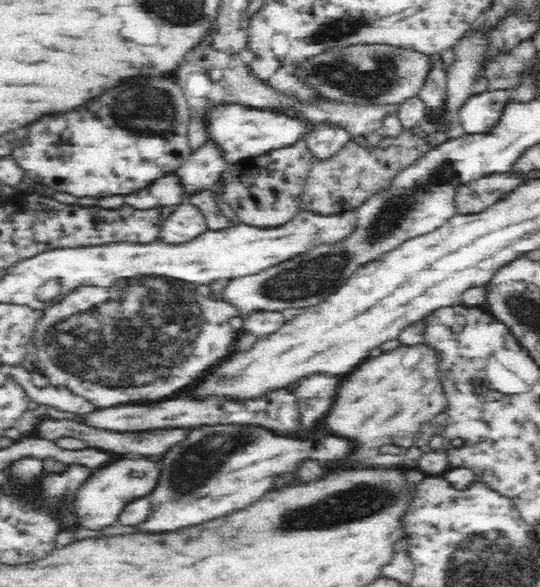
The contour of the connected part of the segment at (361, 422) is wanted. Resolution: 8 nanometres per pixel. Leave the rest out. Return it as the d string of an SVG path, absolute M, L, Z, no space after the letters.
M428 343L417 345L397 345L393 351L381 351L365 359L351 375L345 375L345 383L339 385L337 397L331 406L331 411L321 423L318 431L331 431L337 435L348 436L356 439L359 447L352 455L352 462L348 465L337 465L337 470L342 468L354 469L361 467L399 467L405 459L409 447L414 446L418 432L430 424L432 420L439 420L439 415L445 412L448 405L447 392L444 391L443 380L440 374L440 351Z

